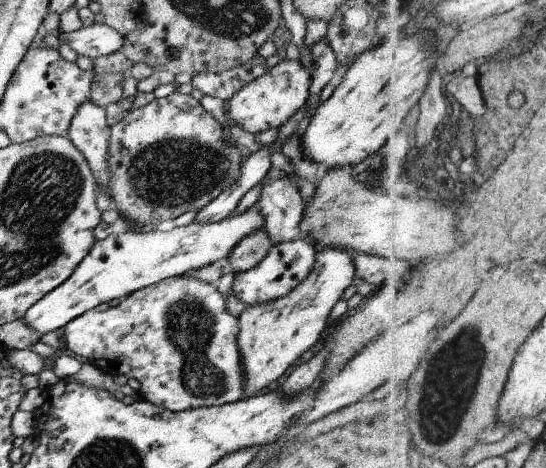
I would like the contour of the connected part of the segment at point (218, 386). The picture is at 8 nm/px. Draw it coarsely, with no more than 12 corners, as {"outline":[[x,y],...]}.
{"outline":[[190,273],[63,325],[61,349],[179,412],[244,397],[238,320]]}

